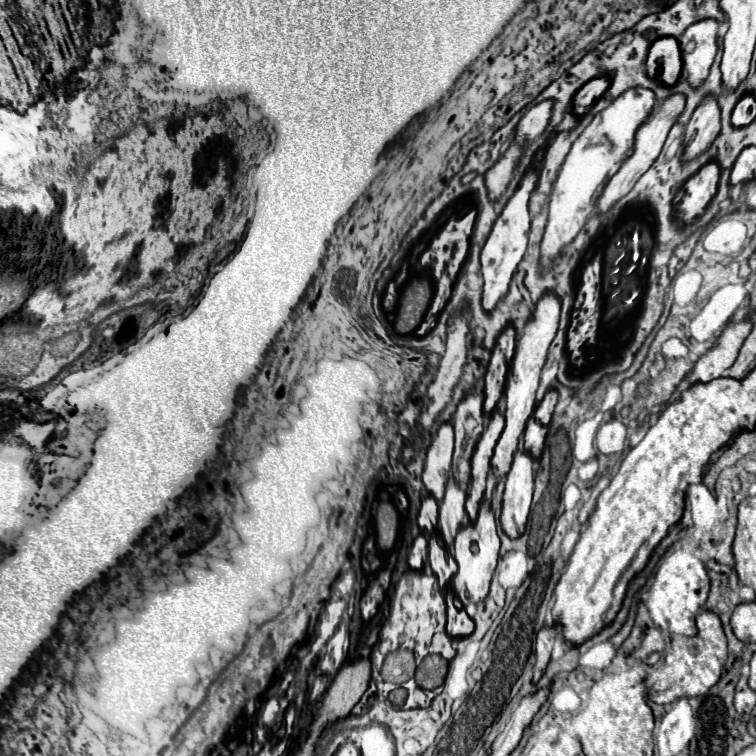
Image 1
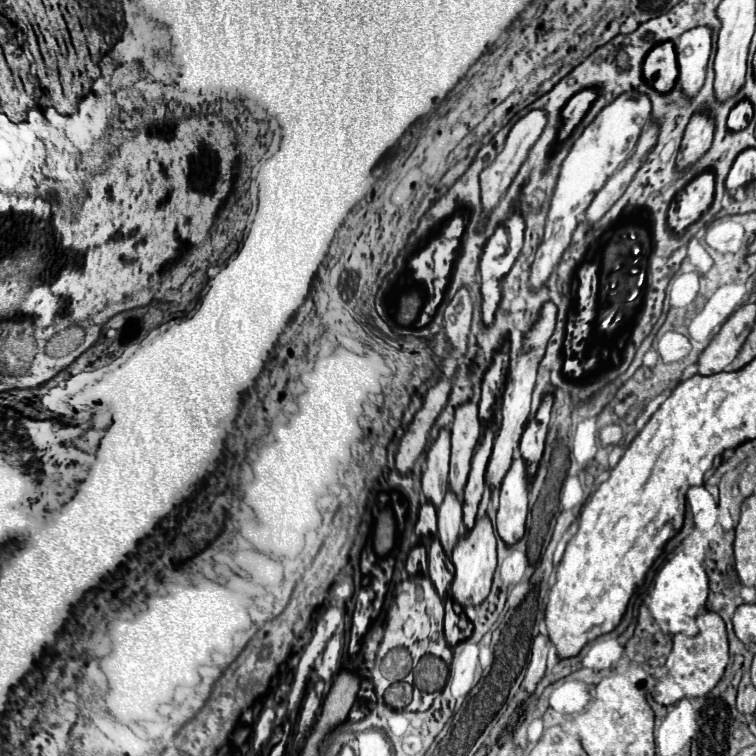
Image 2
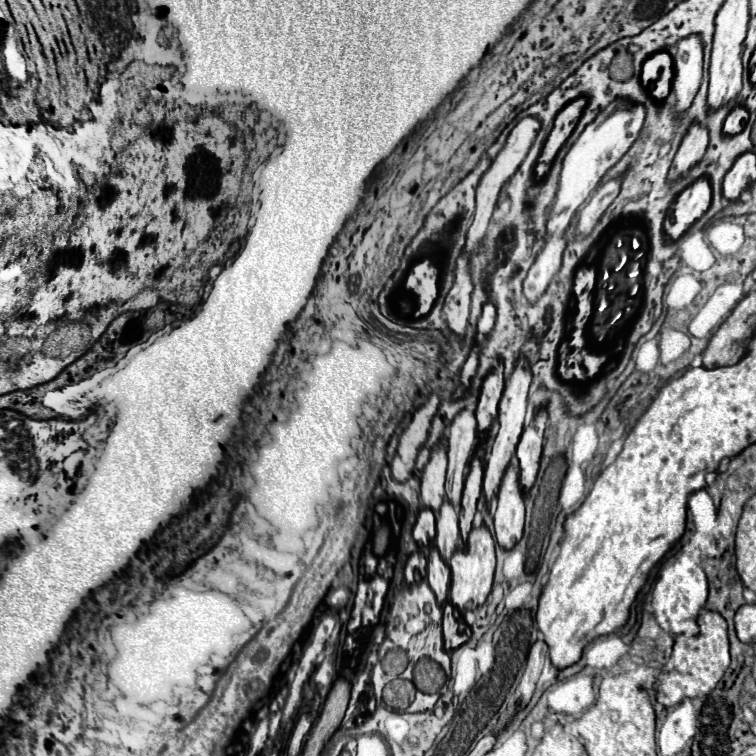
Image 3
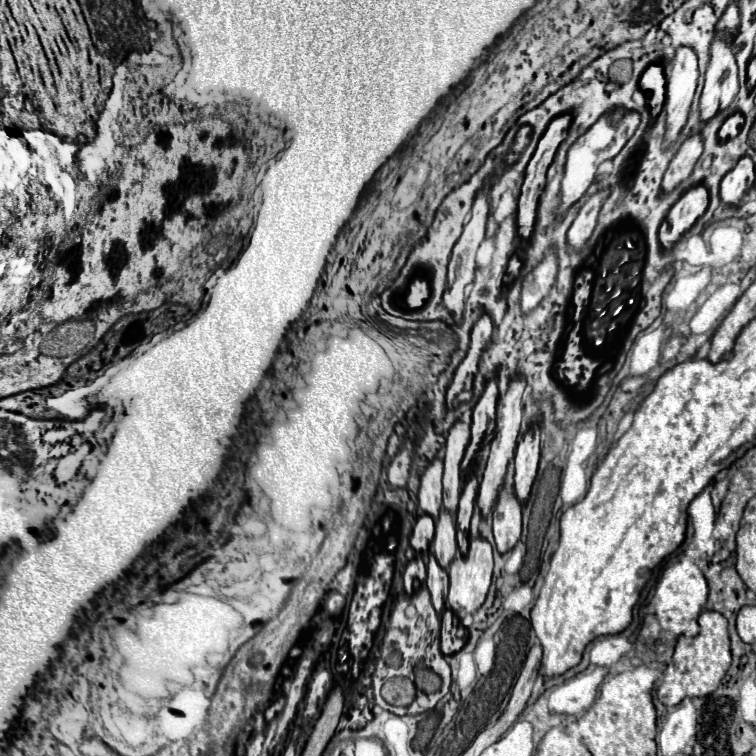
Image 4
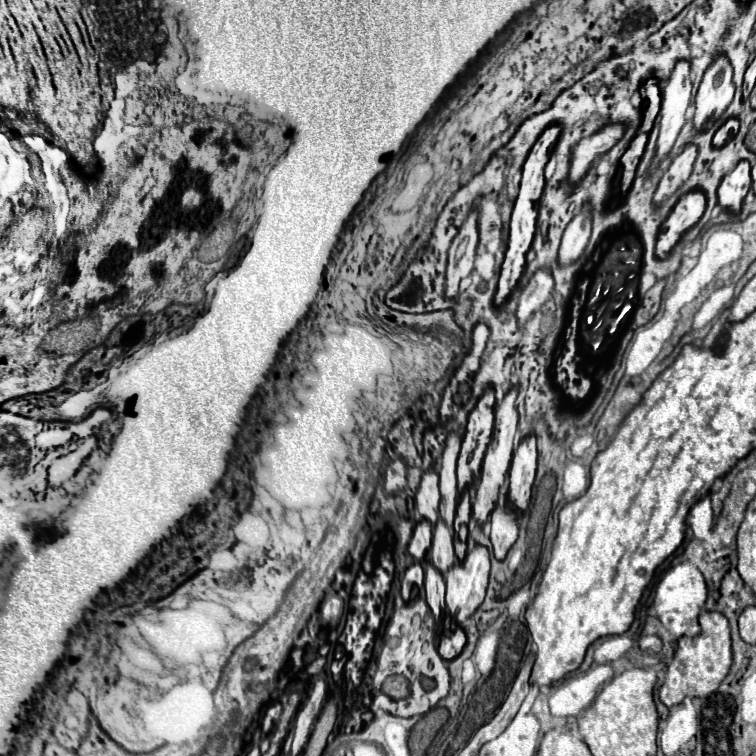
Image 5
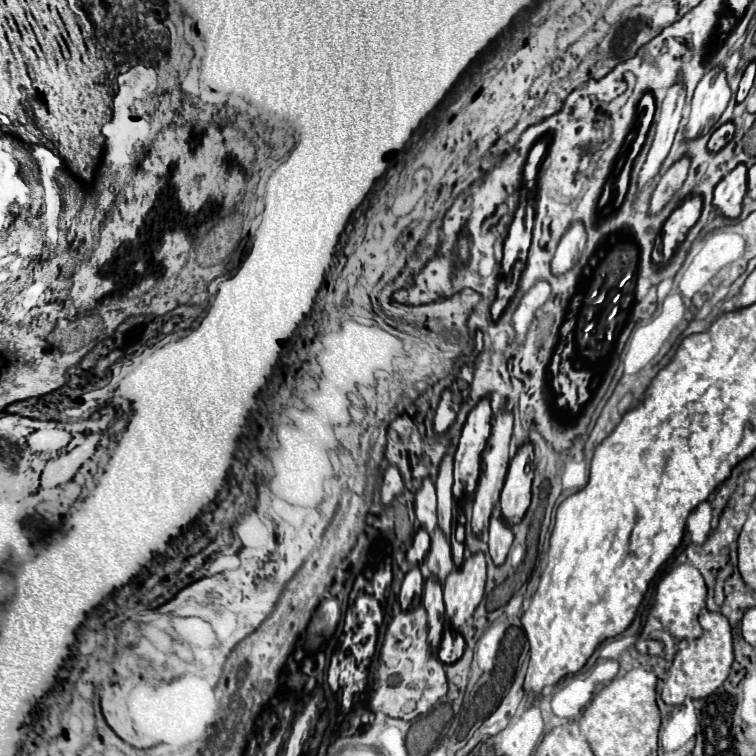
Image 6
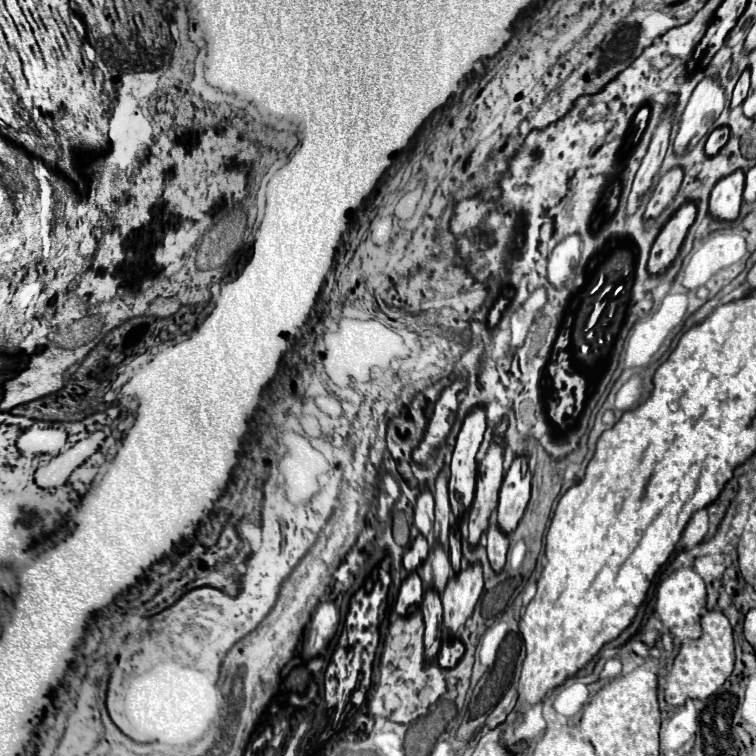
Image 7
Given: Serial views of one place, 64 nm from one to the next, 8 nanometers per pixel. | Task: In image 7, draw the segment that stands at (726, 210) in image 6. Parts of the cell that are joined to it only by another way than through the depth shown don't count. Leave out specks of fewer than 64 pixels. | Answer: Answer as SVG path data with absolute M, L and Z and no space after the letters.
M736 170L730 176L722 178L710 194L708 214L716 220L736 220L740 214L742 204L742 190L744 190L744 172Z

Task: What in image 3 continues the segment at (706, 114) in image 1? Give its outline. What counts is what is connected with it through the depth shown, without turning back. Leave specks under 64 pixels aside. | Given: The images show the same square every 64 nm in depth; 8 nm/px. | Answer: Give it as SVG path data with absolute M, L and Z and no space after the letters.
M692 124L686 136L682 138L676 158L668 170L668 182L684 178L690 172L690 168L702 160L706 148L708 148L708 130L698 124Z

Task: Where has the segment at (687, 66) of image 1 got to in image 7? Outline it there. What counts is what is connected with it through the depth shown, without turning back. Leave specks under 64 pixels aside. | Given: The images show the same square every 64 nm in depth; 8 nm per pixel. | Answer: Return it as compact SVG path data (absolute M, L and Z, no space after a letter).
M670 96L668 98L668 110L664 112L664 118L662 122L658 124L654 136L652 136L652 142L650 142L650 148L636 172L636 178L634 178L634 184L632 184L632 192L628 196L628 206L626 206L626 214L634 214L640 206L640 200L642 196L648 192L648 188L652 186L652 178L654 174L660 170L660 164L664 160L664 154L666 154L666 148L668 148L668 142L670 142L670 126L672 126L672 106L678 102L676 96Z

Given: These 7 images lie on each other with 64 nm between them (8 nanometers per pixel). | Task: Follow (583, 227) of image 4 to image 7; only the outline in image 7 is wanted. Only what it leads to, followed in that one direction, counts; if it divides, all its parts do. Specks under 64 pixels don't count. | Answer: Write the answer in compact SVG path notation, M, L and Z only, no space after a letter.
M568 236L564 238L548 258L548 280L554 288L564 288L572 270L578 266L580 260L580 238Z

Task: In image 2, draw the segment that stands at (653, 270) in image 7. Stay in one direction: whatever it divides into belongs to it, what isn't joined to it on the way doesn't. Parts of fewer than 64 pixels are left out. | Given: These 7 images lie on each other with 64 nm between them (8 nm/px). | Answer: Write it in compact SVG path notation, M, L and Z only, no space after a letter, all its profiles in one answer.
M702 172L680 190L668 210L668 226L672 232L682 234L692 222L696 222L712 204L714 174Z

